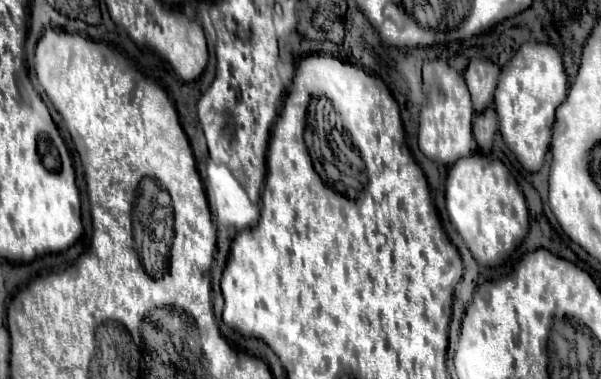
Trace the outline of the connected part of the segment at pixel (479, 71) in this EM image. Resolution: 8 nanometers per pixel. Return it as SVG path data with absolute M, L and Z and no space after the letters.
M474 58L474 62L468 66L464 78L466 78L466 86L470 90L472 106L474 106L476 114L480 114L492 106L498 76L500 76L500 68L496 64L492 64L490 60Z

